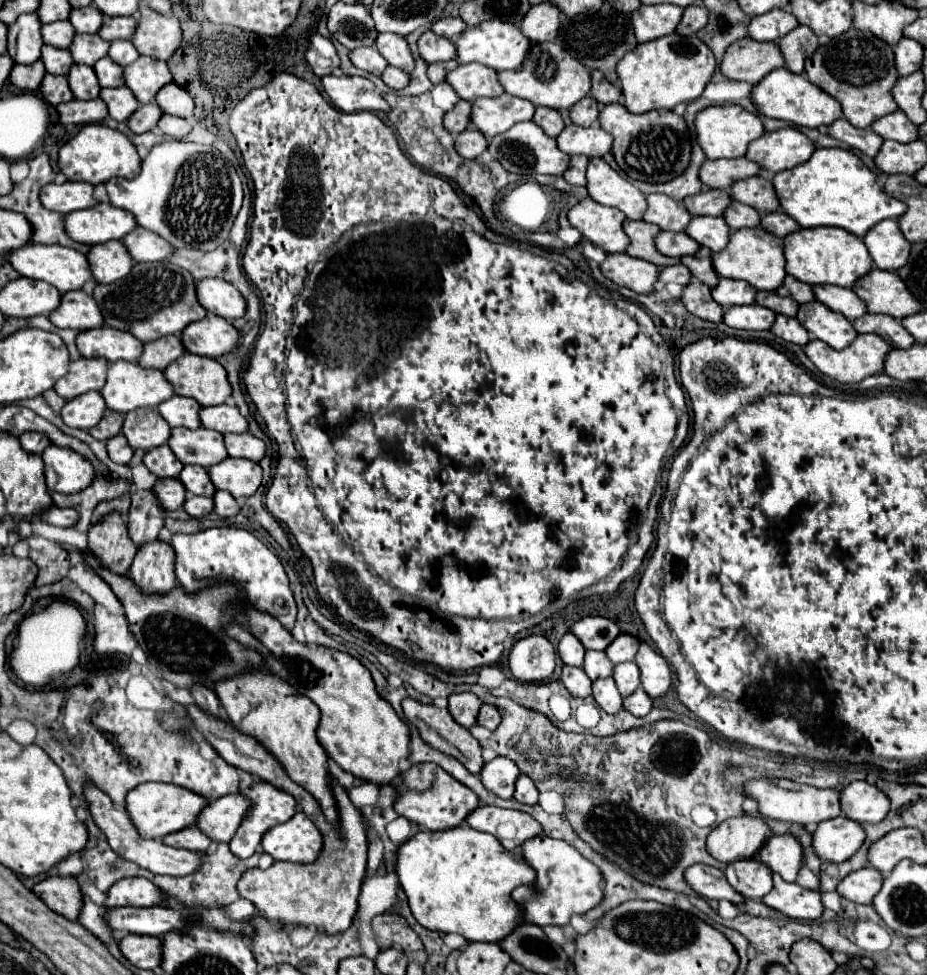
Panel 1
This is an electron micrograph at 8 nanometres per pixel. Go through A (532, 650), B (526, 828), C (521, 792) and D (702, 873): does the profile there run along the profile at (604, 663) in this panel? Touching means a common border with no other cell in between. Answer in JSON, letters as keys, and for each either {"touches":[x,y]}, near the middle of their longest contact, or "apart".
{"A":"apart","B":"apart","C":"apart","D":"apart"}

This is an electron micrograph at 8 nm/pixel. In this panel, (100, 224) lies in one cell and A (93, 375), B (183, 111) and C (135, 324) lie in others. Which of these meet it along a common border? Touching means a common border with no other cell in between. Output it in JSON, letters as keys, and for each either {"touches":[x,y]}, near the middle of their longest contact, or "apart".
{"A":"apart","B":"apart","C":"apart"}

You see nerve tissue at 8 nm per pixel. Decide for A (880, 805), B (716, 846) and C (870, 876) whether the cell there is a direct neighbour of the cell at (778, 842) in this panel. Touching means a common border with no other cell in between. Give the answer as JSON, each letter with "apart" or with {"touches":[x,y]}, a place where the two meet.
{"A":"apart","B":{"touches":[764,844]},"C":"apart"}

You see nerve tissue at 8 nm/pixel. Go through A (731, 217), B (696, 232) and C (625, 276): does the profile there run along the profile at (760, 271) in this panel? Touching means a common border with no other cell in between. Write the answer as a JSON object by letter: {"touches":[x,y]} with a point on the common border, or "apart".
{"A":{"touches":[745,227]},"B":{"touches":[725,245]},"C":"apart"}

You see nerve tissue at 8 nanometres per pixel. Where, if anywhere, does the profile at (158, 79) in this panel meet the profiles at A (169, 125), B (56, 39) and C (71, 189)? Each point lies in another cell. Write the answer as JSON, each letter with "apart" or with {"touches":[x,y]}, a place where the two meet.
{"A":"apart","B":"apart","C":"apart"}

